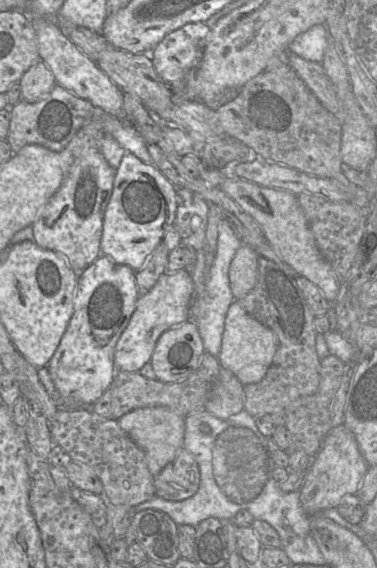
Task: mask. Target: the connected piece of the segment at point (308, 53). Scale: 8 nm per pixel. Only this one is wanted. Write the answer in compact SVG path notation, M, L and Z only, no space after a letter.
M317 24L297 36L290 43L288 51L307 61L321 63L328 45L328 32L325 25Z

